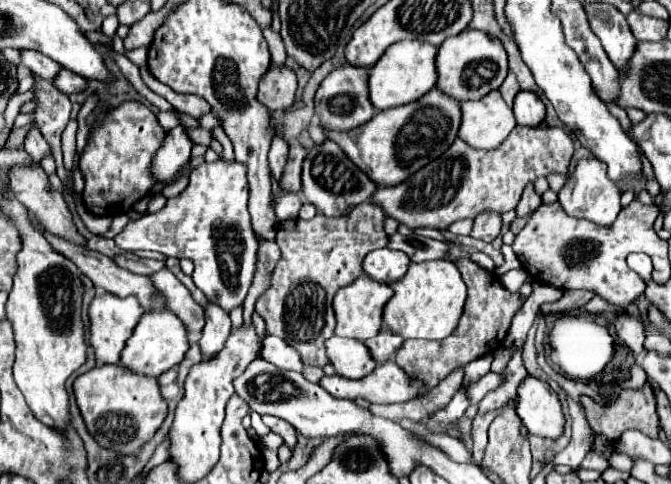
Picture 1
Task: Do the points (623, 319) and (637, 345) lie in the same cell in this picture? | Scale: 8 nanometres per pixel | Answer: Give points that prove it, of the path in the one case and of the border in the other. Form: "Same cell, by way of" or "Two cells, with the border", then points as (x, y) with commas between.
Same cell, by way of (631, 332)

